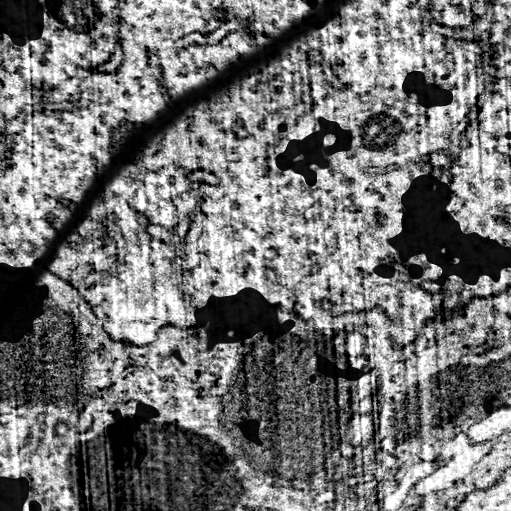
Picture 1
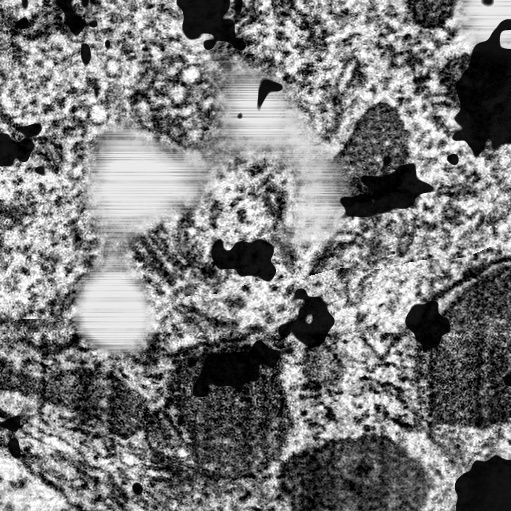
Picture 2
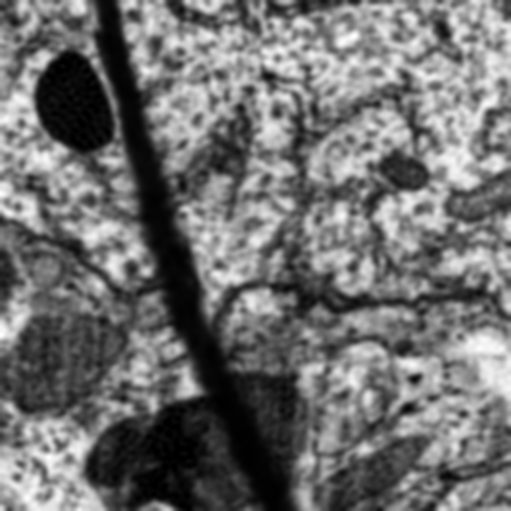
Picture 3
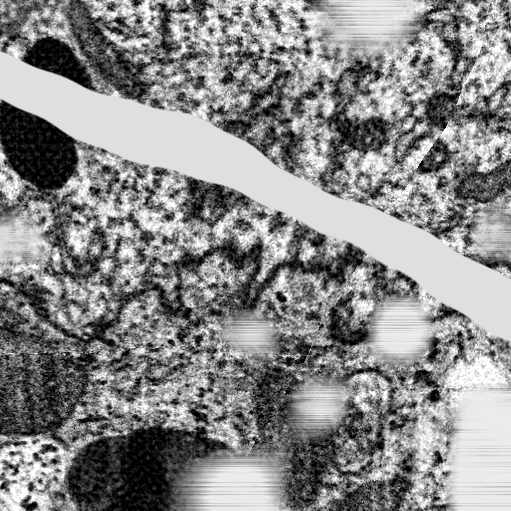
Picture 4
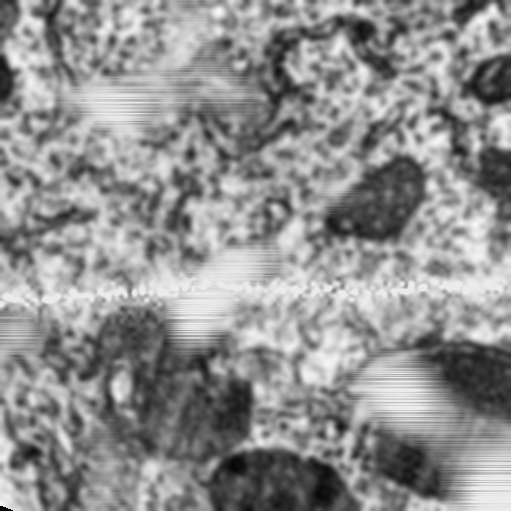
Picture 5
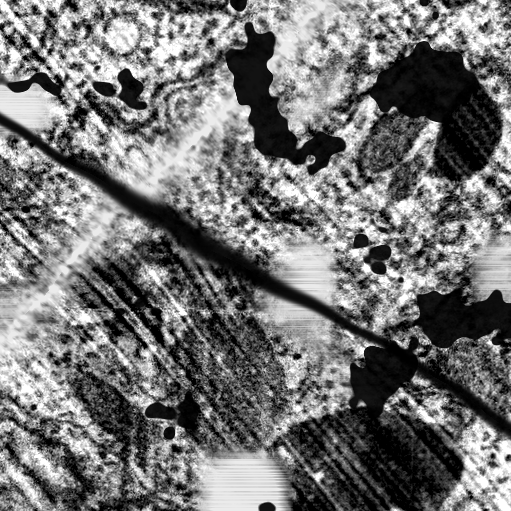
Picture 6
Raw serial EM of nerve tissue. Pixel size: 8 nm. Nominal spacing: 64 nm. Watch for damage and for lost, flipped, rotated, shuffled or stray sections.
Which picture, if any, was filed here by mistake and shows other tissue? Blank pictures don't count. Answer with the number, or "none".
none

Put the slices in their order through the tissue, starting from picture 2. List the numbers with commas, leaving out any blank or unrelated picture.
2, 5, 1, 6, 3, 4

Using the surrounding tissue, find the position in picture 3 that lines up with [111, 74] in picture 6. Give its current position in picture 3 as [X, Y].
[361, 74]

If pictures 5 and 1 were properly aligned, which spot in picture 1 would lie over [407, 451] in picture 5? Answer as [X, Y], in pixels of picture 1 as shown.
[58, 376]

